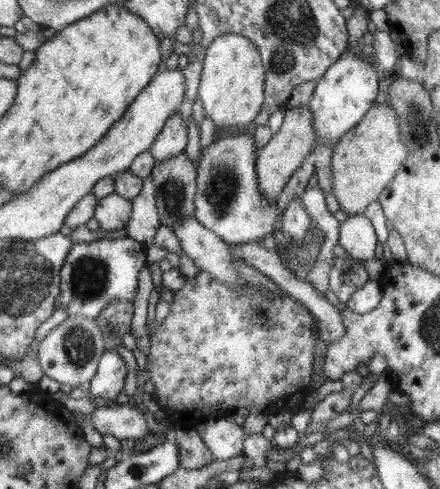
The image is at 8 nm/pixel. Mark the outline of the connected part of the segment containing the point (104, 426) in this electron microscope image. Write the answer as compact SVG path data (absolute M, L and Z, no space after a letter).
M117 402L94 409L91 420L100 435L110 434L119 441L136 441L150 432L144 414L130 405Z

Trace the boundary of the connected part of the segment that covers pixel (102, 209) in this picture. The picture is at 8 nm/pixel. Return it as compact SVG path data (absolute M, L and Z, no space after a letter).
M113 193L99 200L95 208L95 218L105 230L122 229L129 222L132 207L132 202Z

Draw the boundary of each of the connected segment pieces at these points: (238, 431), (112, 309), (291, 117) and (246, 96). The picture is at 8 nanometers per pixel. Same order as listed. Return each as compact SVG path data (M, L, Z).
M229 417L213 418L202 421L196 428L214 459L226 461L243 454L245 435L238 421Z
M110 301L96 318L103 334L105 350L114 351L122 345L122 336L131 332L133 304L128 301Z
M299 105L292 109L285 108L285 116L280 129L272 135L268 144L256 155L256 174L259 192L270 205L276 205L283 192L284 185L301 166L315 146L315 128L312 111L307 105Z
M228 33L215 37L205 50L198 96L202 100L205 116L210 117L216 126L248 126L262 108L265 99L265 71L261 56L254 43L245 36Z

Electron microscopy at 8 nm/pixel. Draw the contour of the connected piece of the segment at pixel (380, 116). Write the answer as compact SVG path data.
M387 101L375 103L373 107L362 117L362 120L352 127L348 133L343 134L340 140L332 146L331 171L332 171L332 195L340 205L341 215L355 215L363 213L370 203L376 201L384 187L394 178L397 170L406 160L407 146L400 136L399 122L395 110Z

